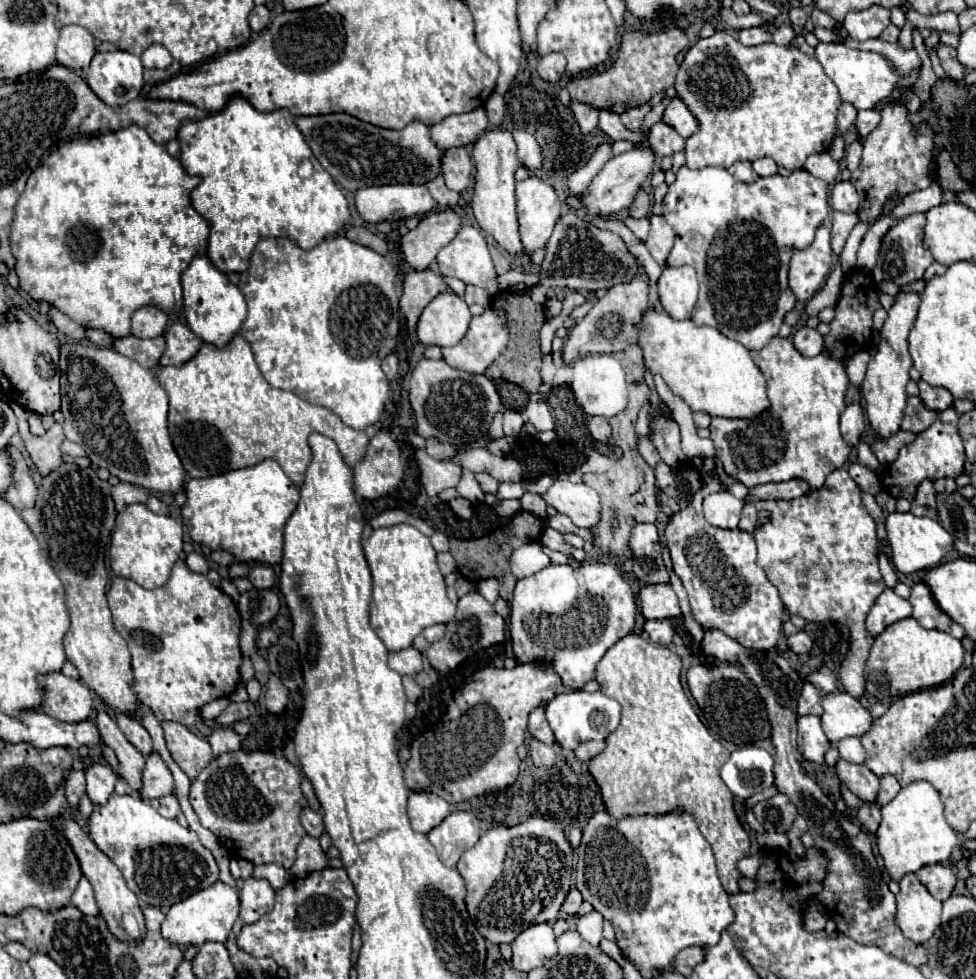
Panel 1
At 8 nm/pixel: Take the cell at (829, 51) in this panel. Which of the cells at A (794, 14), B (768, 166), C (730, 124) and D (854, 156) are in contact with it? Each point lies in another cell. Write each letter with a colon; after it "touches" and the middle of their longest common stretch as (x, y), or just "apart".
A: apart
B: apart
C: touches (829, 77)
D: apart

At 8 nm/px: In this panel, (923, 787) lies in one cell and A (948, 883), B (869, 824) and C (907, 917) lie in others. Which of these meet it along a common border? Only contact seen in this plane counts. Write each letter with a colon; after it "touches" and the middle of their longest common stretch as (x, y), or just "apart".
A: touches (931, 863)
B: touches (880, 820)
C: touches (906, 873)

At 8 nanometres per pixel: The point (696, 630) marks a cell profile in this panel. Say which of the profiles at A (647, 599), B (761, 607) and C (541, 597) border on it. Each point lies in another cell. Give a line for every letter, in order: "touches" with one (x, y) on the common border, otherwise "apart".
A: touches (677, 598)
B: touches (684, 588)
C: apart

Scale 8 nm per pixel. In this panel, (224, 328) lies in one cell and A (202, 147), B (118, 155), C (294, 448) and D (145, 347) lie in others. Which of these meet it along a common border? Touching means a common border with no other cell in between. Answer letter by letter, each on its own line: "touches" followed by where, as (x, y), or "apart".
A: touches (214, 265)
B: touches (181, 278)
C: touches (221, 347)
D: apart

